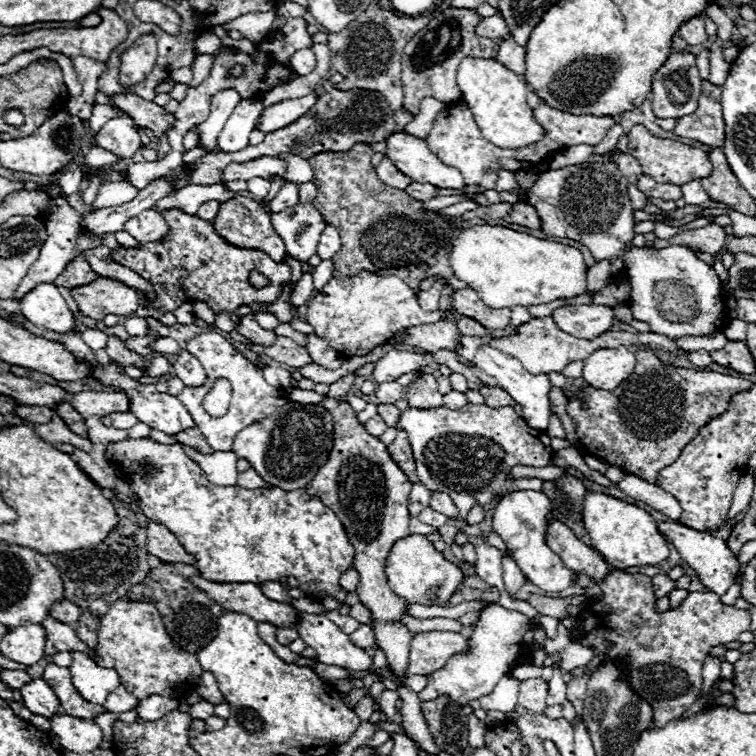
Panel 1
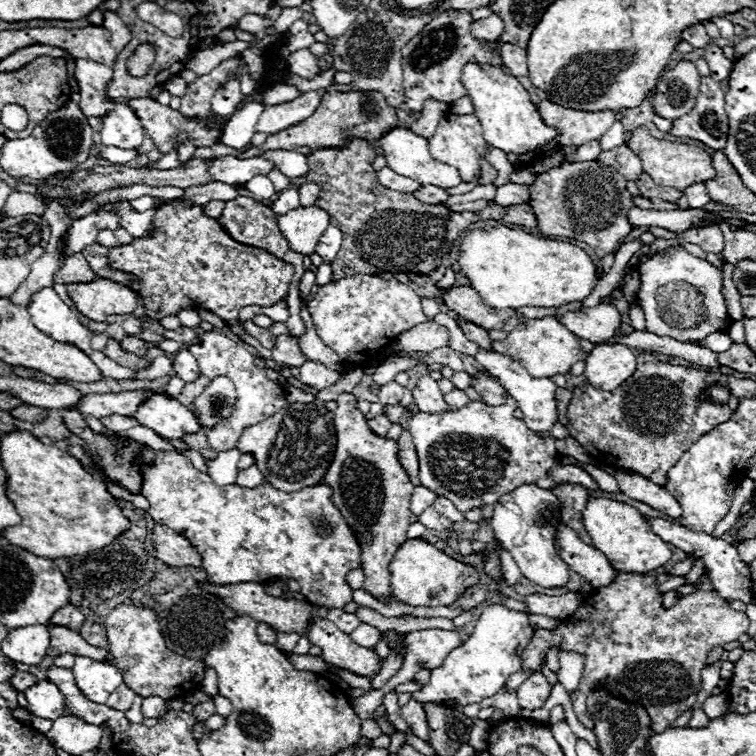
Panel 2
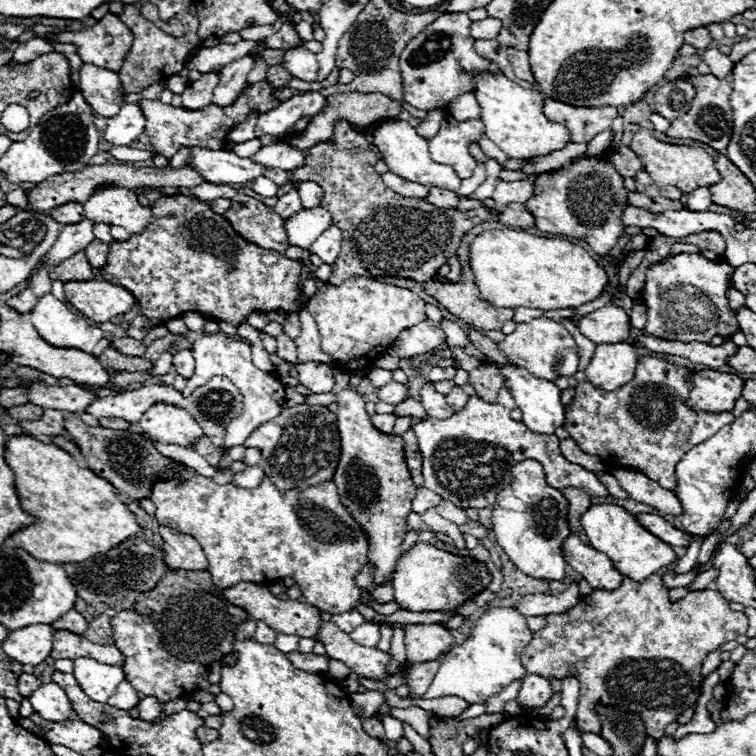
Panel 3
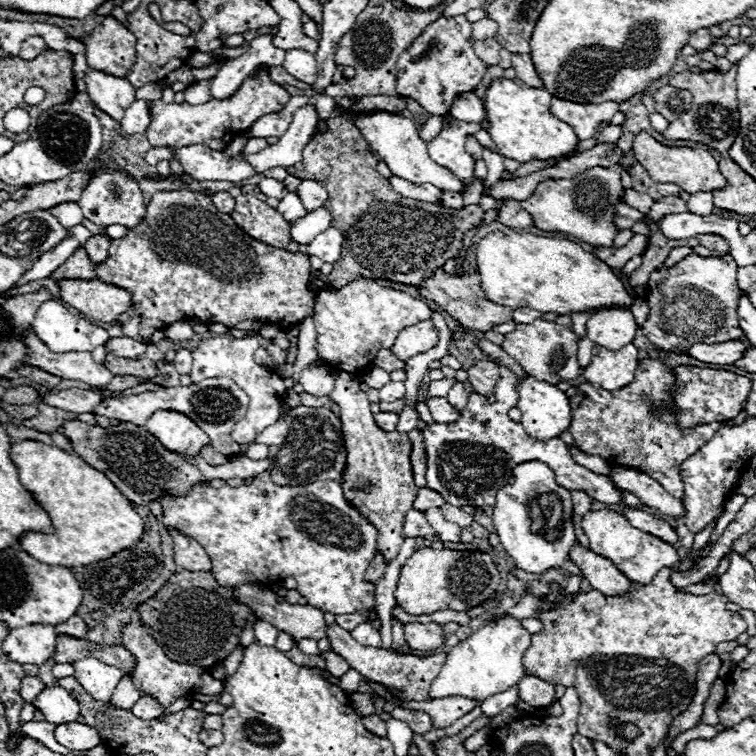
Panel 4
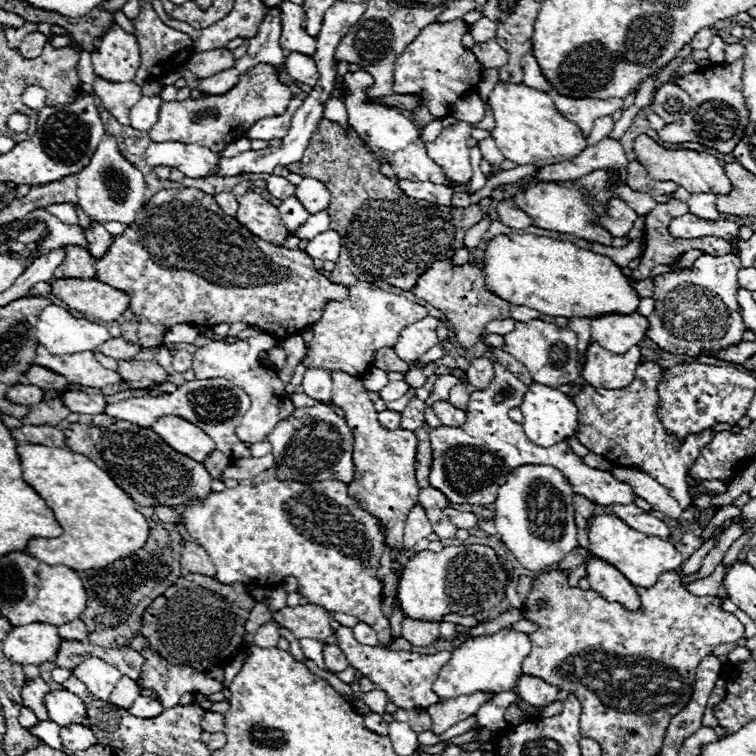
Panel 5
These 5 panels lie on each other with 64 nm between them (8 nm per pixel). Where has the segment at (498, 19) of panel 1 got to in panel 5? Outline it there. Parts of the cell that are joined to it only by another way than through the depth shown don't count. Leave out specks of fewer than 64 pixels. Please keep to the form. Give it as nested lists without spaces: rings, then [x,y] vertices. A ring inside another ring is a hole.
[[[482,16],[478,22],[470,24],[470,34],[472,34],[472,38],[474,38],[476,44],[482,44],[482,42],[492,40],[496,36],[496,30],[498,30],[498,24],[492,22],[486,16]]]

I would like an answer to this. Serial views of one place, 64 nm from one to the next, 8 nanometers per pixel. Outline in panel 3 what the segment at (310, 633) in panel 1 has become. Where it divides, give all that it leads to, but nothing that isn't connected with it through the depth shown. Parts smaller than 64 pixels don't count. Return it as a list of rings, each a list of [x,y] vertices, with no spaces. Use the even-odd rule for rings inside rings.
[[[322,622],[320,634],[316,640],[322,640],[326,646],[326,656],[342,660],[352,672],[356,672],[362,678],[372,680],[388,680],[386,666],[390,662],[390,654],[378,650],[378,648],[366,648],[356,644],[346,632],[342,632],[332,622]]]

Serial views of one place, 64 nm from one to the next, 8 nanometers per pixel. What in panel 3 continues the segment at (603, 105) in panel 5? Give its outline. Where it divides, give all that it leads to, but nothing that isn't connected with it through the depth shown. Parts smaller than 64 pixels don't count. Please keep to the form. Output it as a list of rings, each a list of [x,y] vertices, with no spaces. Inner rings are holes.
[[[548,98],[544,104],[544,114],[552,122],[568,126],[574,142],[588,142],[602,130],[610,128],[612,120],[618,116],[618,110],[614,106],[578,108]]]

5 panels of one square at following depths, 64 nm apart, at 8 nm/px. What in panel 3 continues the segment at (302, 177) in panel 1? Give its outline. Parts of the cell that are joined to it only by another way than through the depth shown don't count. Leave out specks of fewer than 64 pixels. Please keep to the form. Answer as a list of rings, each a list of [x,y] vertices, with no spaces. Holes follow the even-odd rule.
[[[280,140],[272,146],[264,146],[260,152],[252,156],[252,160],[258,160],[264,168],[282,168],[282,170],[292,170],[304,164],[304,154],[298,152],[298,148],[290,148],[286,140]]]

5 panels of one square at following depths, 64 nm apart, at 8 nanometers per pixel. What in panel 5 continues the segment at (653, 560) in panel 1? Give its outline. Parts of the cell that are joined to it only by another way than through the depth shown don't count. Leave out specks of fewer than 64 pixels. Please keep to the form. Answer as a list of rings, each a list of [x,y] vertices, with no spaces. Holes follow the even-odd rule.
[[[600,514],[588,520],[588,538],[590,546],[588,550],[596,554],[600,560],[612,564],[630,580],[630,584],[638,588],[652,588],[658,582],[658,576],[666,570],[680,570],[682,568],[682,554],[664,538],[648,536],[642,532],[636,532],[634,528],[626,526],[620,518],[614,514]]]

